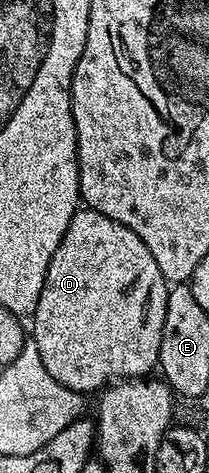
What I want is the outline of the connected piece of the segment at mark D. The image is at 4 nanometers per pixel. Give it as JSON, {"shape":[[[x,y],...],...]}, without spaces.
{"shape":[[[78,208],[75,216],[71,216],[71,224],[67,224],[67,232],[63,232],[63,240],[59,240],[59,248],[55,248],[55,256],[51,256],[51,264],[43,280],[43,292],[39,292],[37,307],[31,316],[31,340],[39,348],[39,356],[43,356],[43,368],[47,368],[47,372],[51,372],[51,376],[55,376],[59,384],[82,396],[88,395],[88,390],[100,392],[115,382],[152,375],[159,360],[159,340],[163,340],[163,316],[167,316],[169,287],[170,283],[166,282],[163,272],[159,272],[159,264],[155,264],[155,256],[147,252],[147,244],[143,244],[143,240],[139,240],[139,236],[135,236],[131,228],[94,210]]]}

